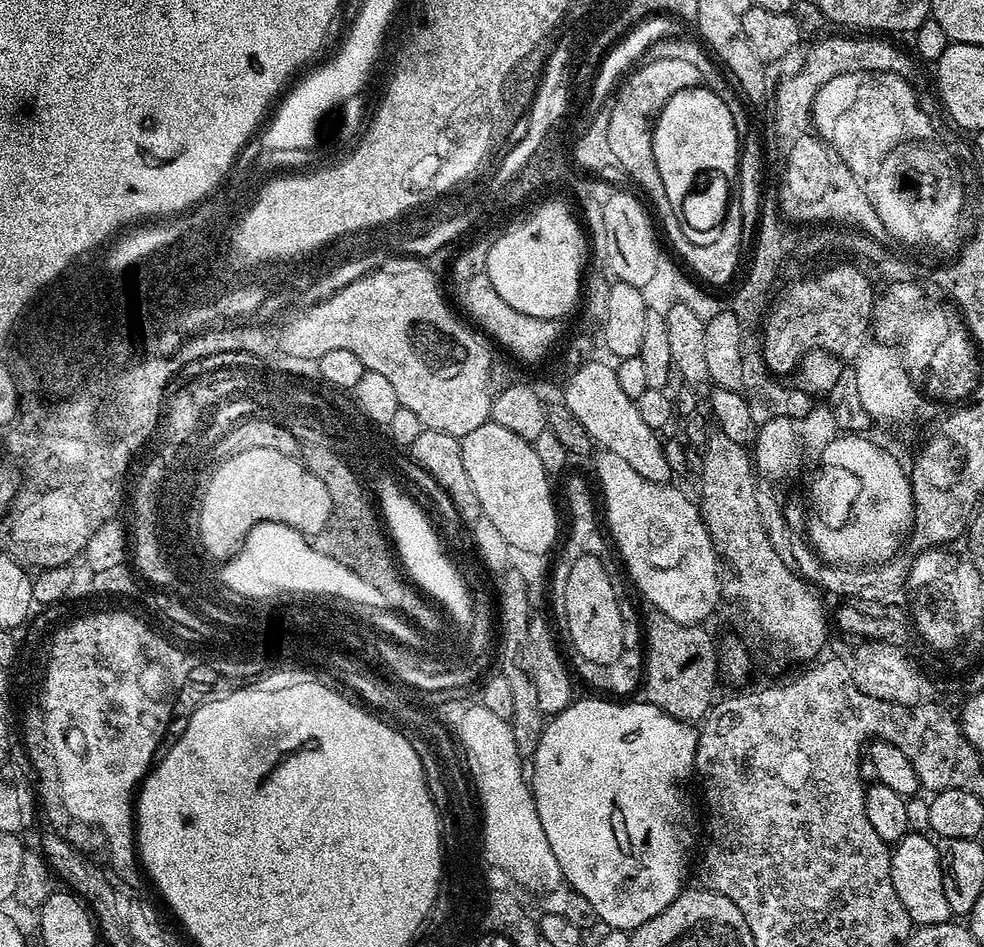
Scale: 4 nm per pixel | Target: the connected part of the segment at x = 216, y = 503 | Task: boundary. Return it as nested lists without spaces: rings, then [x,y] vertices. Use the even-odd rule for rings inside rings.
[[[246,450],[243,454],[234,454],[223,463],[210,482],[207,491],[208,499],[202,505],[202,527],[208,528],[208,540],[240,534],[240,528],[253,528],[266,522],[285,524],[298,530],[303,536],[316,538],[328,527],[328,520],[332,517],[330,494],[326,494],[326,486],[310,474],[300,460],[290,458],[286,454],[278,454],[274,450]]]

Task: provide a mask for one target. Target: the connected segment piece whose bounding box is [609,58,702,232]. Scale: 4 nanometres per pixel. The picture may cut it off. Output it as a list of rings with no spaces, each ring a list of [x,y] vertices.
[[[648,58],[624,76],[615,111],[611,114],[612,126],[609,129],[609,137],[612,152],[615,152],[619,159],[619,171],[628,175],[641,188],[639,191],[645,197],[649,196],[648,200],[652,208],[660,204],[659,210],[655,211],[664,212],[664,218],[658,222],[659,227],[662,228],[668,224],[672,232],[676,232],[676,223],[680,219],[676,212],[668,212],[670,198],[666,198],[666,186],[662,186],[662,178],[658,174],[658,166],[654,160],[652,130],[666,102],[670,102],[674,94],[678,94],[684,88],[701,87],[701,84],[698,70],[691,62],[682,62],[678,58],[658,58],[657,60]]]

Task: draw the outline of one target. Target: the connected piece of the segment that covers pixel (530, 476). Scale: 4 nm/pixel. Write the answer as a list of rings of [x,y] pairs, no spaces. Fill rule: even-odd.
[[[491,422],[470,430],[460,441],[462,463],[466,465],[466,474],[478,494],[481,513],[494,522],[495,529],[504,533],[518,550],[524,550],[529,557],[537,558],[544,553],[551,553],[556,544],[556,535],[560,532],[560,520],[556,517],[556,504],[552,501],[552,488],[548,485],[550,473],[538,462],[535,447],[529,441],[518,438],[518,434],[506,430]]]

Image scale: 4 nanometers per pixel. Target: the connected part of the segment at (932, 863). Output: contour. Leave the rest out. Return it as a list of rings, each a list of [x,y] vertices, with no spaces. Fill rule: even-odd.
[[[909,831],[891,849],[890,878],[894,882],[894,894],[898,894],[902,906],[906,906],[906,914],[916,926],[946,924],[953,919],[950,902],[946,902],[946,890],[942,890],[940,849],[928,838],[919,832]]]

